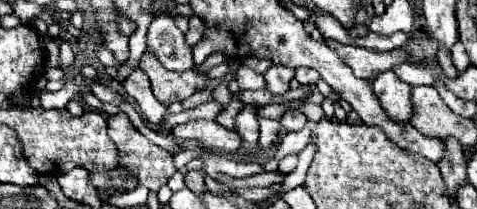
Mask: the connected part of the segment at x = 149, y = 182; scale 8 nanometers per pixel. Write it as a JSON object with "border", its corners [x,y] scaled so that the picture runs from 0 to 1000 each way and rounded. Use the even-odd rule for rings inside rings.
{"border":[[[254,536],[245,555],[229,565],[229,660],[237,670],[237,689],[249,718],[249,813],[266,804],[275,842],[287,852],[287,871],[312,909],[333,909],[338,890],[350,880],[350,861],[367,833],[367,794],[363,794],[363,737],[350,718],[338,718],[333,699],[317,689],[296,632],[287,632],[279,612],[279,593],[270,584],[270,565]]]}

